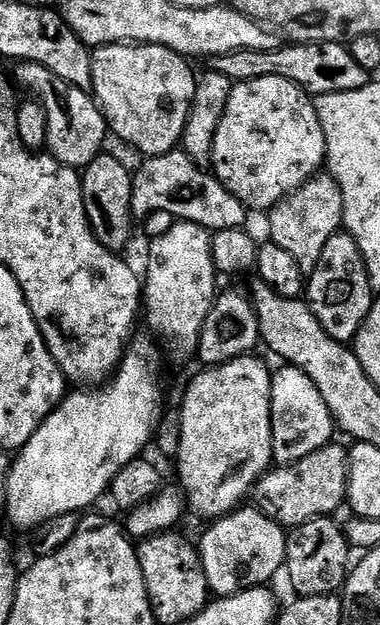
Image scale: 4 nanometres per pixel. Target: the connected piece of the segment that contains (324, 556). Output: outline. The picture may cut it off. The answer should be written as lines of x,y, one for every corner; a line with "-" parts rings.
337,518
313,519
293,528
286,536
286,565
284,575
290,578
290,587
298,597
324,597
341,592
352,567
352,548
346,532
338,527

